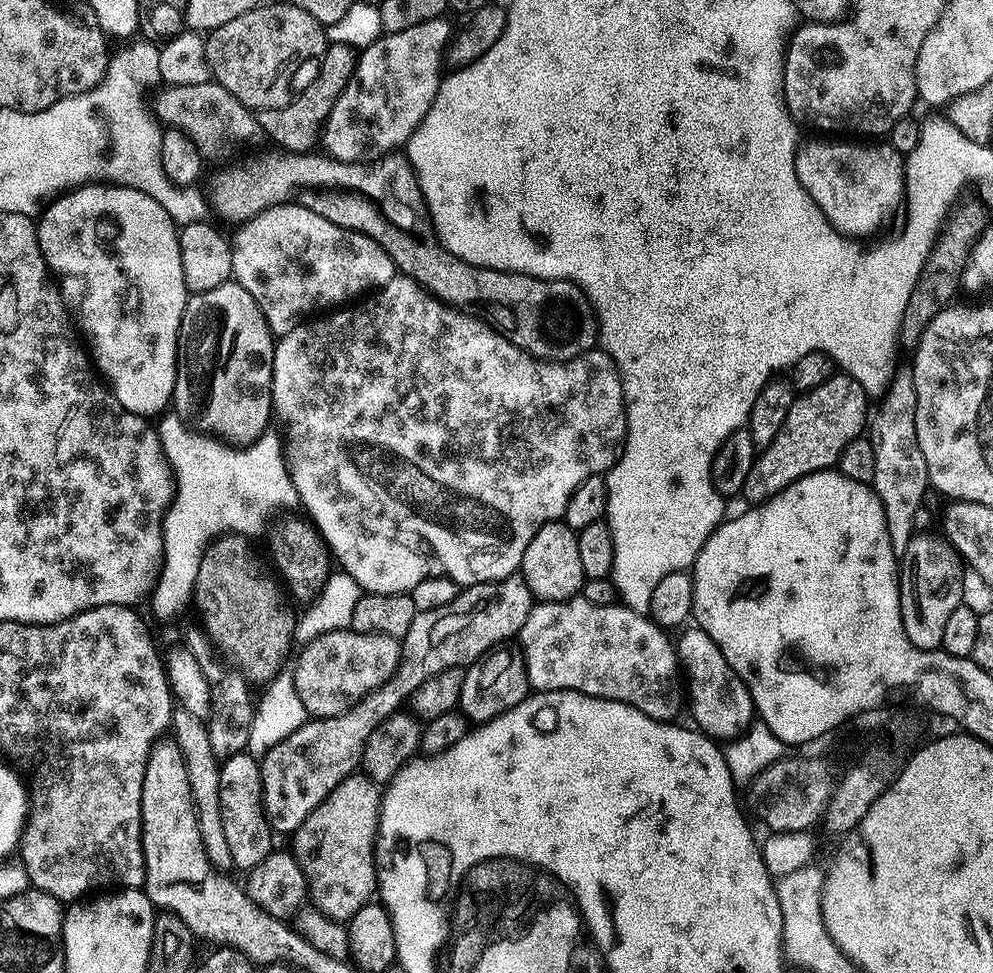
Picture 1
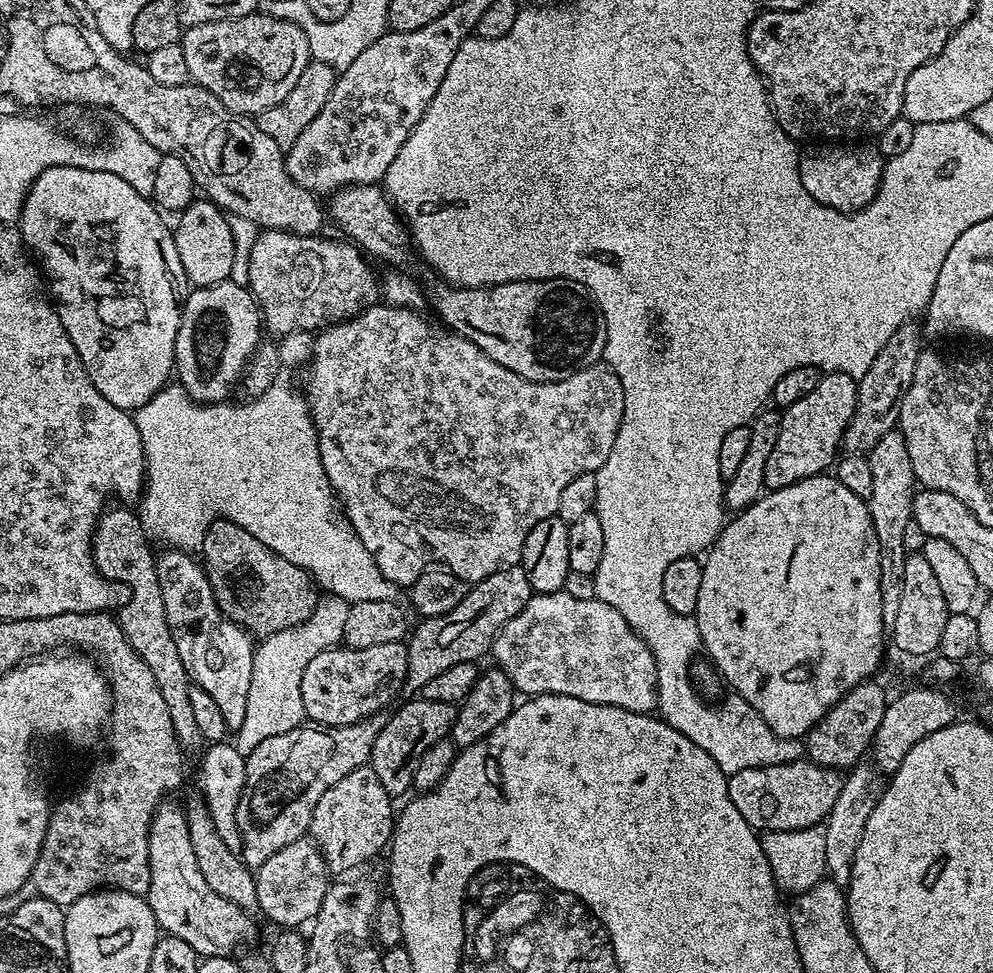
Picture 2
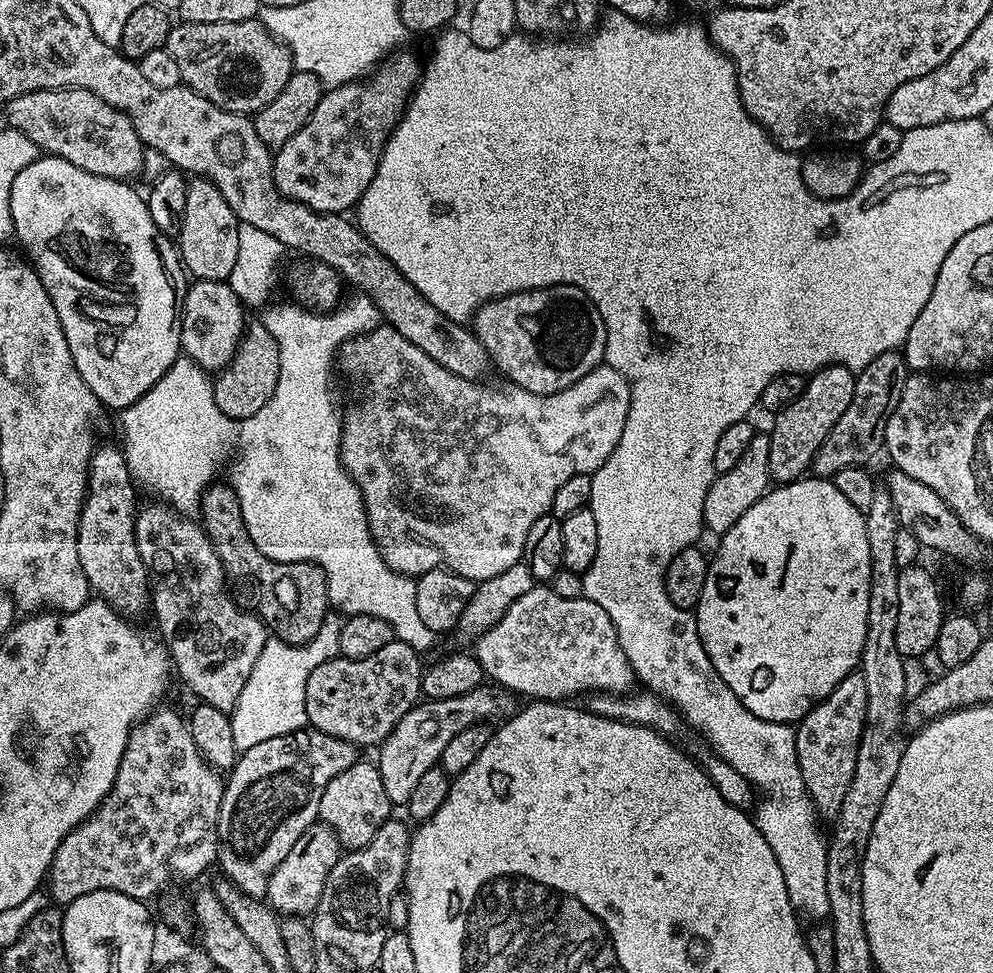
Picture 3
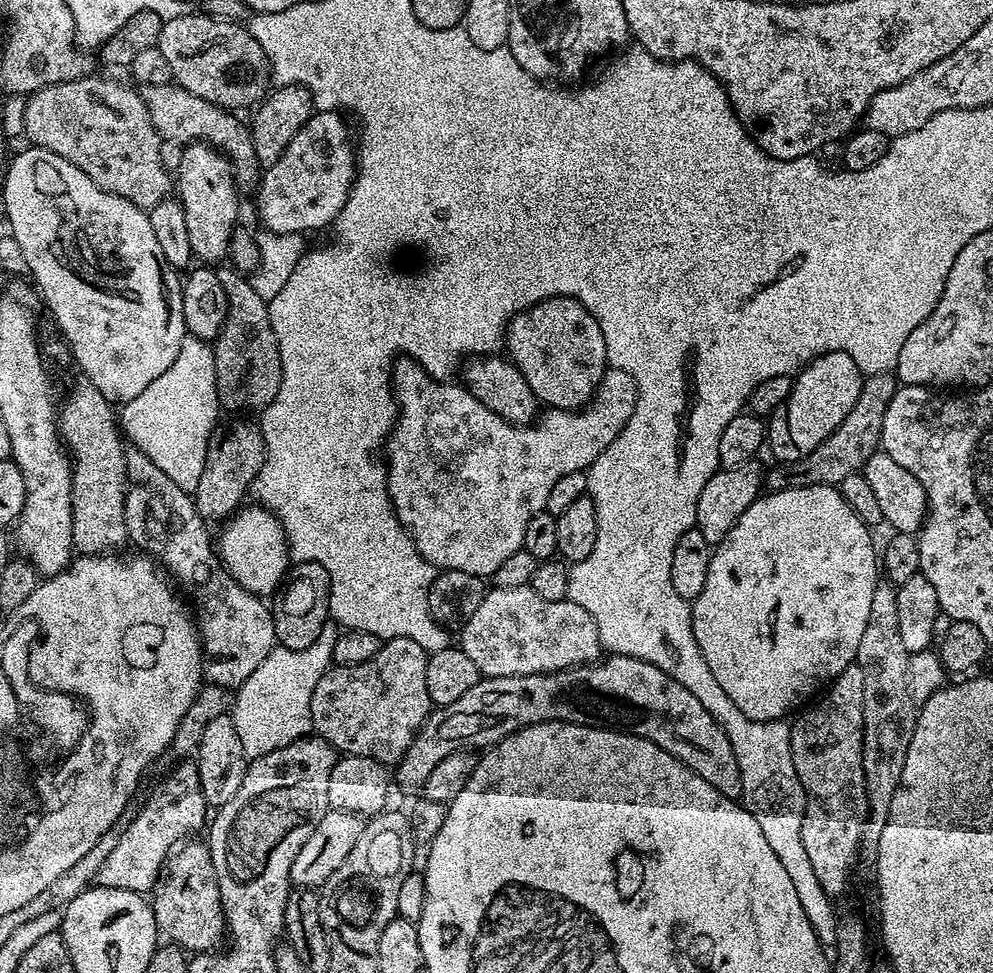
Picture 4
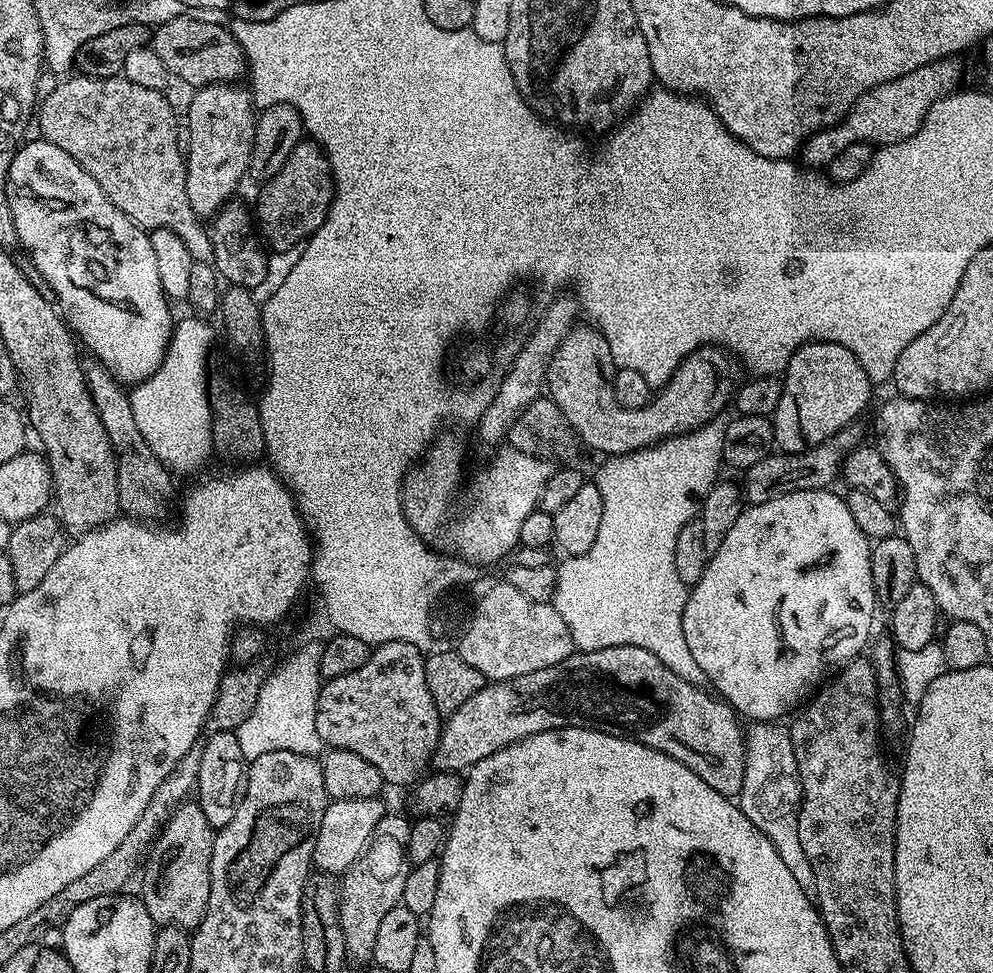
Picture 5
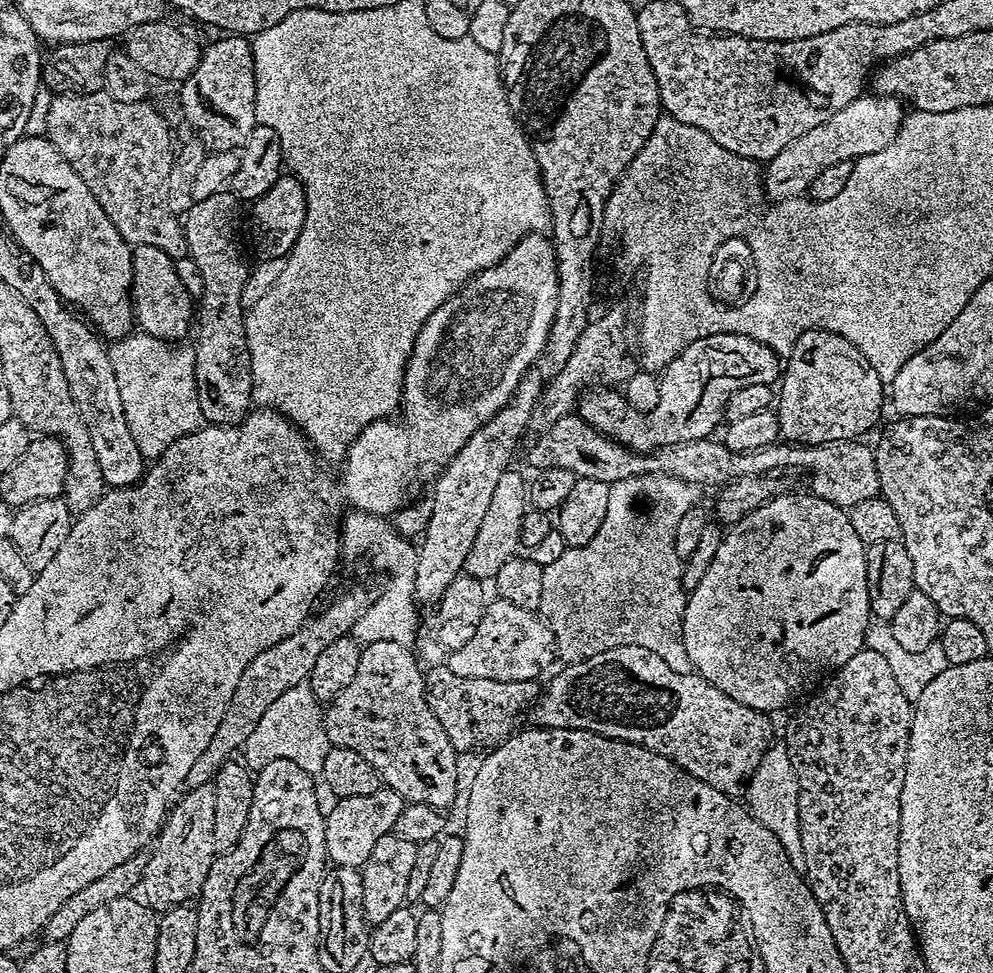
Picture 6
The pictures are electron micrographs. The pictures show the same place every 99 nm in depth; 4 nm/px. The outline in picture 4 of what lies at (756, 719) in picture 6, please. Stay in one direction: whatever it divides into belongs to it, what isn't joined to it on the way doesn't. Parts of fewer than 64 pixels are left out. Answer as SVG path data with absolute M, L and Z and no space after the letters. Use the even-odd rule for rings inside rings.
M605 655L590 663L578 664L575 668L563 668L557 672L543 672L529 676L486 676L470 686L462 698L457 698L452 704L445 704L429 712L424 724L418 730L414 742L406 750L406 754L395 765L394 780L404 788L423 789L424 783L434 766L446 758L451 752L461 748L464 750L487 750L500 740L505 740L510 734L522 730L538 722L561 720L571 724L585 724L591 728L614 728L621 732L630 732L633 736L641 736L666 750L666 754L674 754L678 762L690 766L694 774L706 778L714 790L718 790L726 798L739 801L742 796L742 778L738 758L734 758L734 746L730 746L730 738L718 726L718 722L682 686L682 682L674 682L670 674L658 670L658 666L650 666L650 662L642 662L642 658L629 656Z

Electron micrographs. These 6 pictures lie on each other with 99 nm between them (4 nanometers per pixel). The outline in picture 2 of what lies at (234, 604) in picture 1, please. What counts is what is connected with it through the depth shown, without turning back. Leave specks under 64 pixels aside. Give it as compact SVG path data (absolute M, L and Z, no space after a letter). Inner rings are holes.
M215 520L206 530L202 563L222 614L253 638L265 638L278 634L287 627L299 626L316 606L318 588L307 568L299 568L294 562L282 558L277 552L270 550L270 546L258 542L258 538L250 534L250 530L242 530L242 526L229 520Z

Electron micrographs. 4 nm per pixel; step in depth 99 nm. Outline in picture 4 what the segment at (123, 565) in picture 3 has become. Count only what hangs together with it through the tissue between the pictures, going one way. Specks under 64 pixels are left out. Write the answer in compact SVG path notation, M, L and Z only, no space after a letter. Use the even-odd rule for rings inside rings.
M81 382L72 388L68 401L60 408L60 438L72 462L72 546L82 556L115 553L129 543L126 530L126 458L125 437L118 427L113 405L94 385Z

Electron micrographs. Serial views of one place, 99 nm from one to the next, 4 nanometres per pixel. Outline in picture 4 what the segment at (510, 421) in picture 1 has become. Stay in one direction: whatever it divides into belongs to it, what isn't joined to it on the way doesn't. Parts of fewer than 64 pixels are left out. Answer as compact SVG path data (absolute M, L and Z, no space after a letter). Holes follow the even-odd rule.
M400 358L393 363L390 387L393 396L396 397L398 419L386 441L388 496L392 500L392 509L396 512L396 517L408 529L422 558L429 560L437 570L462 570L466 574L490 578L498 570L498 566L502 566L502 562L506 562L506 558L510 558L510 554L523 549L526 525L530 522L530 518L534 518L534 514L545 511L546 498L550 498L550 490L558 483L558 478L563 478L565 474L585 471L595 462L598 454L602 454L602 450L606 450L606 446L610 446L610 442L614 442L614 438L618 438L618 434L627 426L630 414L634 414L636 409L636 387L634 378L630 378L630 374L609 367L600 380L600 385L596 388L595 396L583 408L575 410L548 408L541 411L531 424L511 424L506 418L494 414L494 410L482 406L482 402L478 402L478 398L474 398L474 394L470 394L467 388L459 383L456 383L457 385L452 383L435 380L417 360Z

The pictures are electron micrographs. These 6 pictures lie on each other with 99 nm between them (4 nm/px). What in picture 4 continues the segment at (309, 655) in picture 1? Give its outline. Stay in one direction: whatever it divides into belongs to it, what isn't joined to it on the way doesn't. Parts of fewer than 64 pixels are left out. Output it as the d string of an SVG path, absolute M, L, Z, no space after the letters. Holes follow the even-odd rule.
M394 638L383 641L378 654L374 654L374 658L358 666L332 666L318 682L313 697L310 698L312 732L332 745L337 753L374 758L385 766L399 764L410 742L414 742L424 719L434 708L430 690L426 690L426 666L429 655L426 650L422 650L422 646L418 646L418 642L410 642L410 638Z

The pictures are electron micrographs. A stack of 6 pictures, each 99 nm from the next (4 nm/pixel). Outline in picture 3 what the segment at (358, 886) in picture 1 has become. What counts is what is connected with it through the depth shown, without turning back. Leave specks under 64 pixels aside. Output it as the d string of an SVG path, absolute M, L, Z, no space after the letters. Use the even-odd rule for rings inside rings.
M364 758L357 759L338 778L330 778L330 786L322 790L319 819L336 831L341 845L351 850L365 847L382 825L393 815L394 806L386 798L382 786L382 774L375 763L367 764Z

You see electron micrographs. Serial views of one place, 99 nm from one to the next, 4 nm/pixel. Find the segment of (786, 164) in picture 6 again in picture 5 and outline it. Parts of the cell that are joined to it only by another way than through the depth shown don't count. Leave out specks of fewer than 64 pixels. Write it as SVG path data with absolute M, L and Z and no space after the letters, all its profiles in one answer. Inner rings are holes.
M948 58L937 60L935 64L927 64L910 74L882 82L882 86L874 86L874 90L866 90L866 94L854 102L842 119L829 128L823 128L821 132L815 132L804 143L798 153L799 159L804 159L803 163L809 169L820 170L838 155L838 150L846 150L846 146L851 144L883 146L910 138L910 134L917 132L924 124L930 106L957 91L960 68L952 62Z

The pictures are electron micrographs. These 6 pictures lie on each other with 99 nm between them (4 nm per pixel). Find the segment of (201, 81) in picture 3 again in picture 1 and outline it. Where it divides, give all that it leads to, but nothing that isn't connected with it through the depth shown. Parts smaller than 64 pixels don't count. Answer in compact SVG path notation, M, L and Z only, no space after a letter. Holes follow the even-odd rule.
M295 2L261 3L259 8L207 33L204 54L211 79L250 110L281 108L294 95L292 79L307 60L323 56L326 28Z

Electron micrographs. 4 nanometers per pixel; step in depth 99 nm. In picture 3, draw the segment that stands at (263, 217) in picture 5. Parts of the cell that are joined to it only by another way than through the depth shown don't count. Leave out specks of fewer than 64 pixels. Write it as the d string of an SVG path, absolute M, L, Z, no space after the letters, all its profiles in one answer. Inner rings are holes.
M395 54L377 67L368 77L339 84L325 91L314 114L293 138L278 148L273 155L272 173L275 186L289 200L302 202L322 214L342 214L359 203L367 186L373 181L378 162L384 152L389 134L403 116L408 101L422 75L420 62L410 54Z

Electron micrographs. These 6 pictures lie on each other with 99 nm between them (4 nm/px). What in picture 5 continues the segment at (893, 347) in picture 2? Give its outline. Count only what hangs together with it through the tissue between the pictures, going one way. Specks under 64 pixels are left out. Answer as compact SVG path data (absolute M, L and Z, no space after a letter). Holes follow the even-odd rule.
M863 423L847 424L842 430L826 438L818 446L808 448L805 452L773 451L772 455L762 458L762 462L754 462L754 466L743 469L742 495L749 505L770 502L770 498L778 498L787 492L802 490L827 489L841 475L844 459L856 448L865 443Z

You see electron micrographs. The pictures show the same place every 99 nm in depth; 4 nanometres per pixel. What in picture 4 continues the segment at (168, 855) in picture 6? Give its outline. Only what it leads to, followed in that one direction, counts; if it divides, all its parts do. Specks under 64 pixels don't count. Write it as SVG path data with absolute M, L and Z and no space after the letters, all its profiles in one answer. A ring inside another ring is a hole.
M192 838L173 851L162 876L162 883L155 889L150 903L157 929L164 932L171 943L177 944L188 954L208 954L221 947L226 936L222 898L218 878L207 843Z

